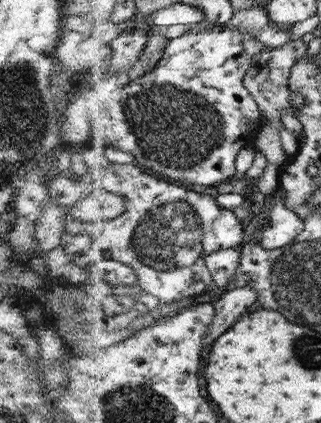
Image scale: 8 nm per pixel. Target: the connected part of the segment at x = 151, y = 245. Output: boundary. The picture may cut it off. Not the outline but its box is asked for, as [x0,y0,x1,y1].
[47,158,245,302]

